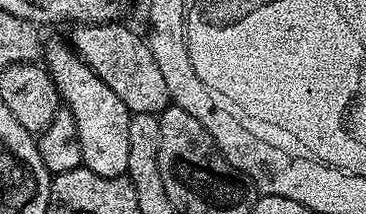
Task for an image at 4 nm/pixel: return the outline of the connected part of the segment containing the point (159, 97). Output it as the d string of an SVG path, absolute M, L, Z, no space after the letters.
M113 21L111 23L86 23L73 26L70 46L89 69L98 73L98 77L102 77L102 81L106 81L106 85L110 85L112 92L122 101L122 105L126 105L129 113L132 115L150 113L159 116L160 112L165 111L172 102L170 89L166 89L166 81L158 69L158 61L154 61L154 53L148 47L147 38L141 32L139 35L138 32L131 31L130 28L123 27L122 24L123 22Z

